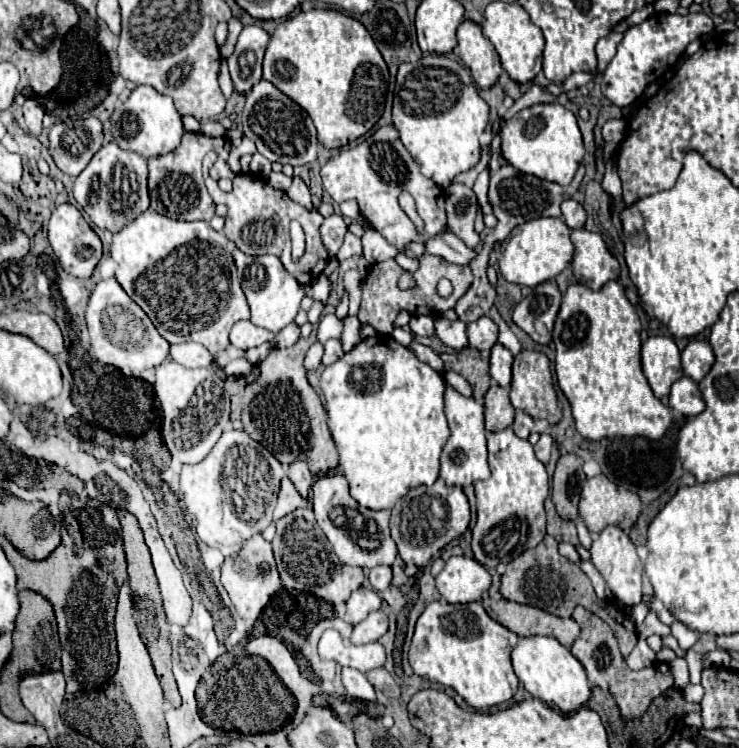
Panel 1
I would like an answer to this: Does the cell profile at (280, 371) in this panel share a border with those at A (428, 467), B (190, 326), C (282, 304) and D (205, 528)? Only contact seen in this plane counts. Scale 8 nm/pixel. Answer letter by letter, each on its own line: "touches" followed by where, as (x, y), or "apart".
A: touches (329, 429)
B: apart
C: apart
D: touches (263, 447)

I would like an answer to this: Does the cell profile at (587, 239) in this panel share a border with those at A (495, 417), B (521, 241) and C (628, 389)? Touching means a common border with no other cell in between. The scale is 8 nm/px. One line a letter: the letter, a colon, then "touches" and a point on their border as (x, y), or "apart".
A: apart
B: touches (573, 247)
C: touches (595, 289)

